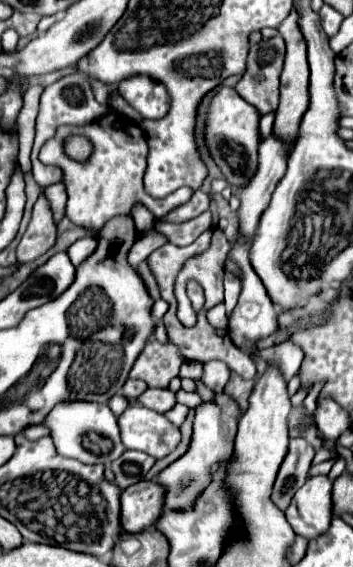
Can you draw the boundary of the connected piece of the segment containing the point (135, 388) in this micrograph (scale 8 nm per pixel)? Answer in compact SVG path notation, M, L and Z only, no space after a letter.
M128 379L126 383L124 383L124 387L122 387L122 395L124 395L124 399L128 399L128 403L132 403L132 407L134 407L134 401L138 401L138 397L146 391L148 387L144 385L144 381L132 381L132 379Z

